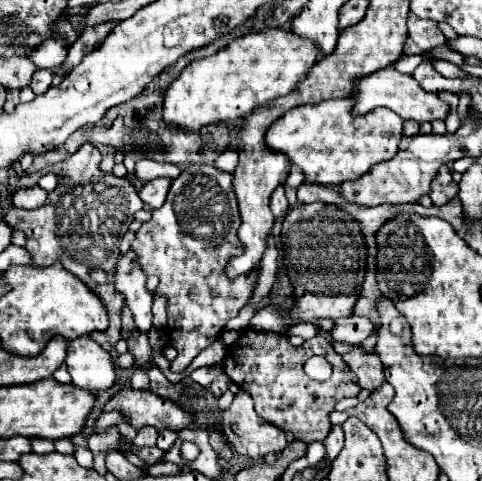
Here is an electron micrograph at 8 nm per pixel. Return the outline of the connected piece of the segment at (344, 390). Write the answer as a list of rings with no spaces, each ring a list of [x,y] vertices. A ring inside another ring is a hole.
[[[254,328],[240,330],[240,338],[226,350],[224,372],[234,384],[254,398],[256,412],[268,424],[292,432],[294,438],[302,442],[324,440],[332,428],[328,414],[334,410],[336,402],[346,396],[358,396],[362,390],[356,376],[346,368],[344,360],[330,350],[330,344],[316,344],[314,340],[308,340],[304,346],[296,348],[284,334],[260,332]],[[314,354],[326,356],[334,366],[330,382],[316,382],[304,374],[304,362]]]

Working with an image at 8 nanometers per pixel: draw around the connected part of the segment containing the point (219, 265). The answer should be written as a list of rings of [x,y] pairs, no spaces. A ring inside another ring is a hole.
[[[202,164],[202,166],[184,168],[182,174],[176,180],[172,180],[164,206],[158,210],[152,210],[152,218],[144,222],[140,230],[136,232],[132,250],[138,254],[140,264],[146,270],[146,274],[156,274],[160,278],[156,294],[168,300],[166,336],[168,336],[170,346],[178,350],[178,356],[170,362],[170,372],[186,370],[192,364],[192,360],[222,334],[226,322],[234,318],[242,306],[248,304],[248,300],[252,298],[258,286],[260,266],[248,276],[238,276],[234,280],[224,274],[224,268],[228,266],[228,262],[234,256],[242,254],[244,250],[242,242],[238,240],[238,228],[240,228],[240,214],[238,214],[236,196],[232,190],[232,174],[226,174],[218,170],[216,166]]]

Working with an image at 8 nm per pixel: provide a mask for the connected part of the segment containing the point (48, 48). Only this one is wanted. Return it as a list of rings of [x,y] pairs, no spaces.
[[[46,40],[42,46],[32,50],[28,58],[38,66],[38,68],[56,68],[64,62],[68,50],[62,40]]]

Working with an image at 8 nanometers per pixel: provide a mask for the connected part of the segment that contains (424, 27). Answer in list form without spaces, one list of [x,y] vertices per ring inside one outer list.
[[[414,16],[408,18],[408,40],[404,54],[422,54],[440,44],[446,44],[446,38],[434,20],[416,20]]]

